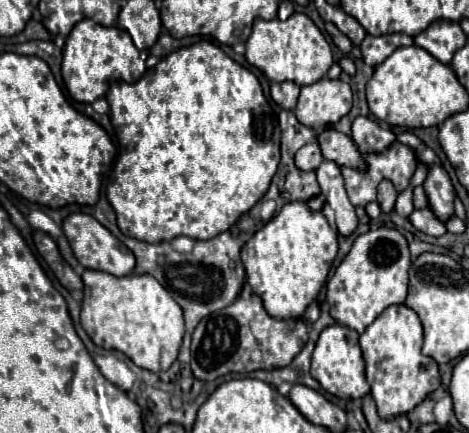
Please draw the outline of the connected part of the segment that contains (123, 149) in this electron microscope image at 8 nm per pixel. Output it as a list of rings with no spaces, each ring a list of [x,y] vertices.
[[[204,40],[204,42],[192,44],[188,48],[180,48],[172,54],[164,56],[152,70],[148,70],[134,84],[114,82],[106,94],[106,100],[110,104],[110,120],[112,120],[112,126],[116,128],[118,146],[120,146],[120,154],[118,154],[118,160],[116,160],[114,172],[112,172],[112,180],[106,188],[106,194],[108,194],[110,204],[116,210],[118,228],[124,236],[144,240],[150,244],[168,242],[168,240],[174,240],[176,236],[188,236],[192,240],[210,240],[210,238],[218,236],[220,232],[228,230],[242,214],[246,214],[268,192],[270,180],[280,162],[280,126],[276,122],[278,116],[274,114],[272,106],[268,104],[258,78],[248,68],[240,66],[228,54],[224,54],[222,48],[216,46],[214,42]]]

